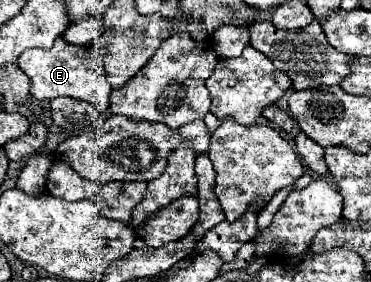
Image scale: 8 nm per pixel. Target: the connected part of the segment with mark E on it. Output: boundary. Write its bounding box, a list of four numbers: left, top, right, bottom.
[17,36,113,112]

